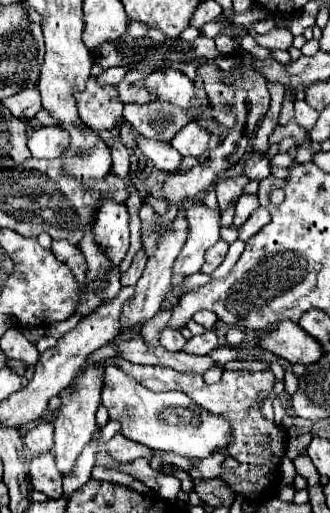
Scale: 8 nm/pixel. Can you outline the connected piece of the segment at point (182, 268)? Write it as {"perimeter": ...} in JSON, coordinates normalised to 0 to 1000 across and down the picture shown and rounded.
{"perimeter":[[[582,398],[564,409],[570,464],[527,511],[527,534],[576,538],[606,526],[618,491],[667,468],[667,409],[630,405],[624,398]]]}

